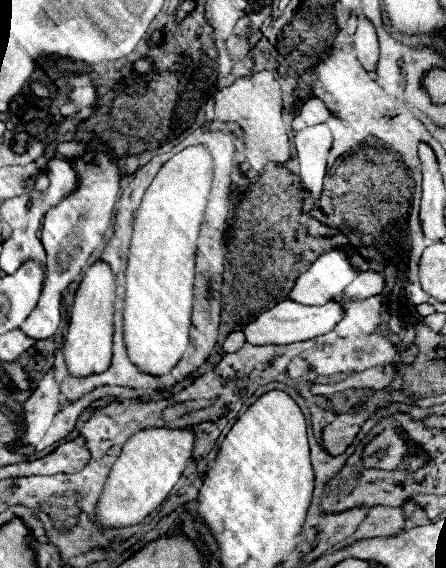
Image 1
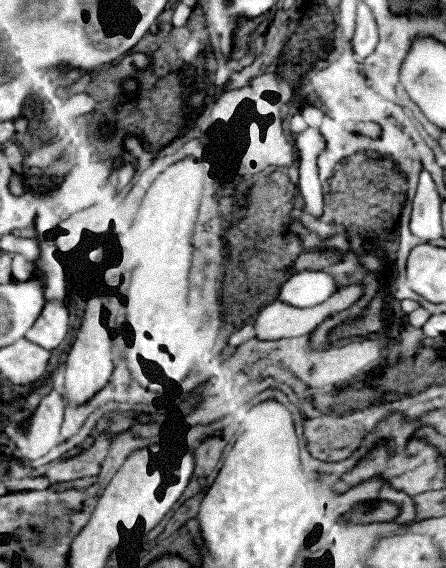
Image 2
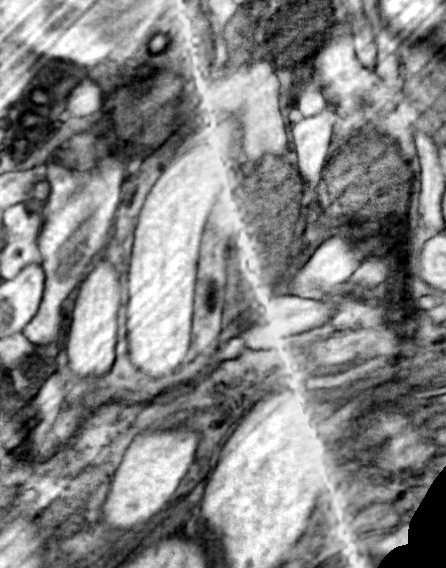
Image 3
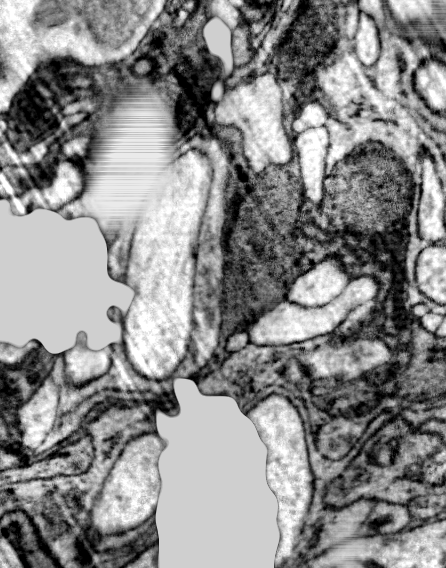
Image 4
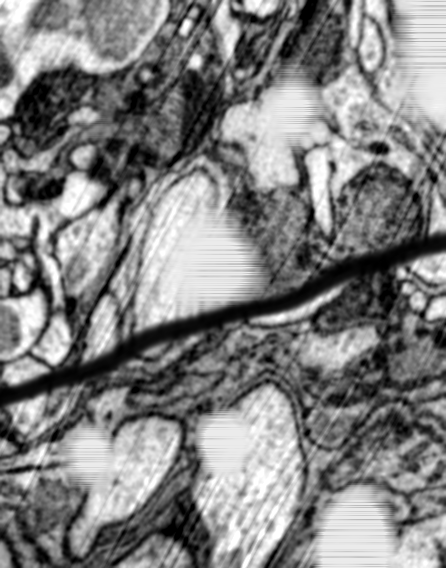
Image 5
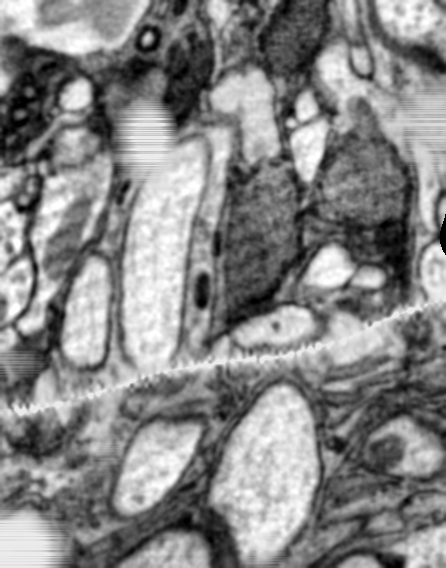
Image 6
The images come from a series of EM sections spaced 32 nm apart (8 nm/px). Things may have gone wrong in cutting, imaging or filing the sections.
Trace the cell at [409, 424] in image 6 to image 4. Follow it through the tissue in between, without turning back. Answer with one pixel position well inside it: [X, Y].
[384, 452]

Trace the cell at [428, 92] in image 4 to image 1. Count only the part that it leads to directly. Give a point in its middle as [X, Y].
[440, 83]

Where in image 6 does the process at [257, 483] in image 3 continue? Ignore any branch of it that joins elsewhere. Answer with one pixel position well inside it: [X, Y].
[264, 485]

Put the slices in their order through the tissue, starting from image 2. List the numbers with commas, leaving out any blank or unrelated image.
2, 5, 4, 1, 3, 6

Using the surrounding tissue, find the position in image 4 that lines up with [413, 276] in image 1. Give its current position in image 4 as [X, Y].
[413, 276]

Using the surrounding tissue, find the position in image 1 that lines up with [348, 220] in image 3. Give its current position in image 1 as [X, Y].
[350, 226]

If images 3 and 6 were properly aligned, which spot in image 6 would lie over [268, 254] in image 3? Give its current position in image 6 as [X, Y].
[267, 261]

